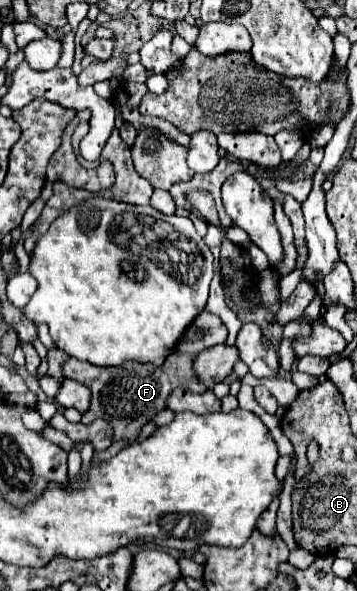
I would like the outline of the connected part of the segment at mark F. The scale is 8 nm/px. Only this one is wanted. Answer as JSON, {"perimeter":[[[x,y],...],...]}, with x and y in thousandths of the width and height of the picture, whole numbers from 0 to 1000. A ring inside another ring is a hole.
{"perimeter":[[[471,601],[448,621],[398,611],[347,611],[331,621],[269,621],[246,611],[190,604],[179,614],[179,638],[224,645],[258,662],[258,692],[230,702],[230,716],[258,716],[275,706],[303,712],[319,726],[314,750],[325,750],[336,743],[387,743],[398,723],[420,716],[454,692],[465,692],[471,672],[493,655],[538,655],[543,665],[577,662],[538,628],[538,611],[543,601]]]}

